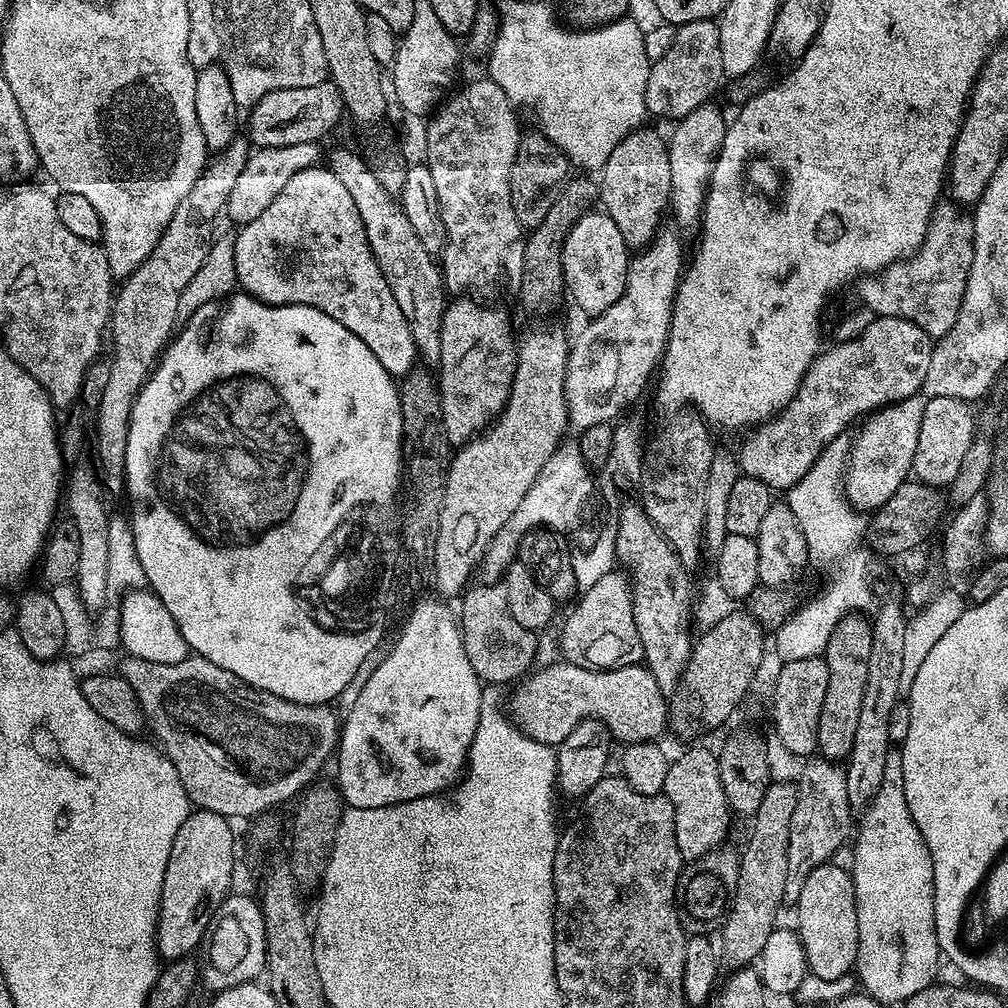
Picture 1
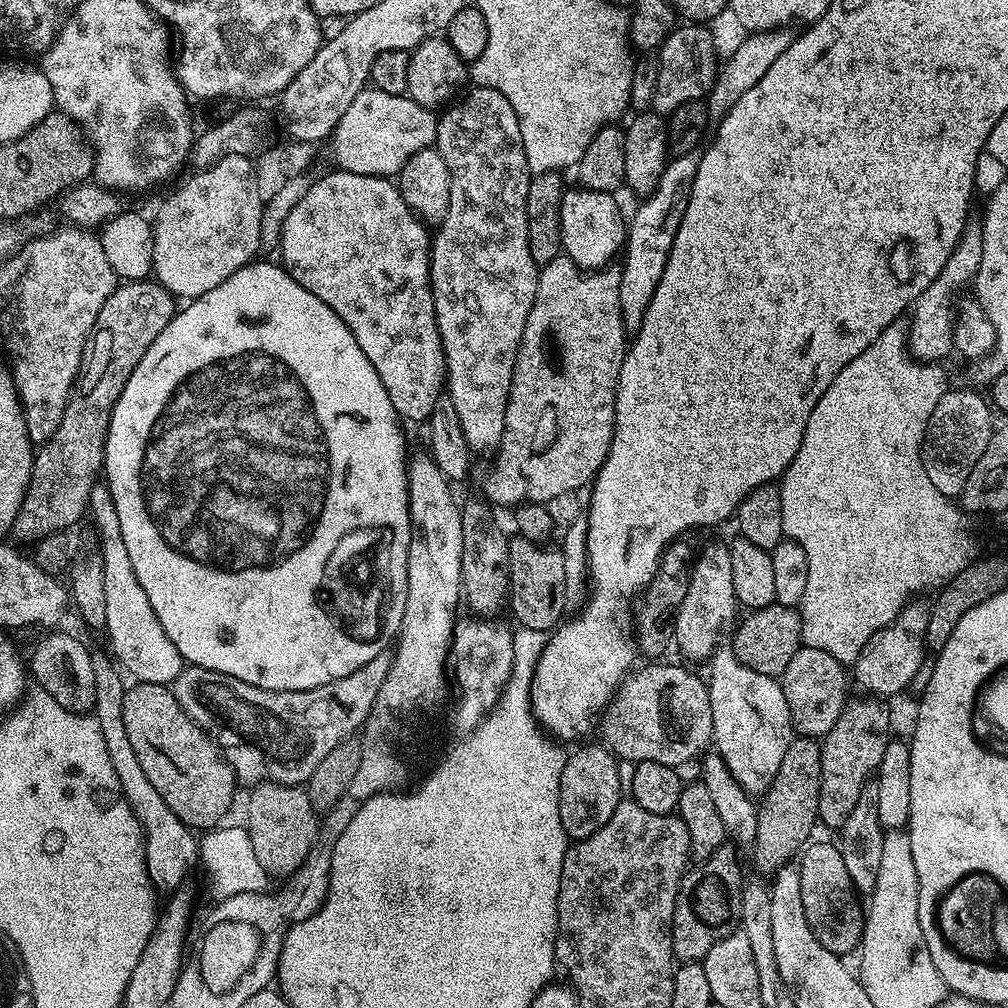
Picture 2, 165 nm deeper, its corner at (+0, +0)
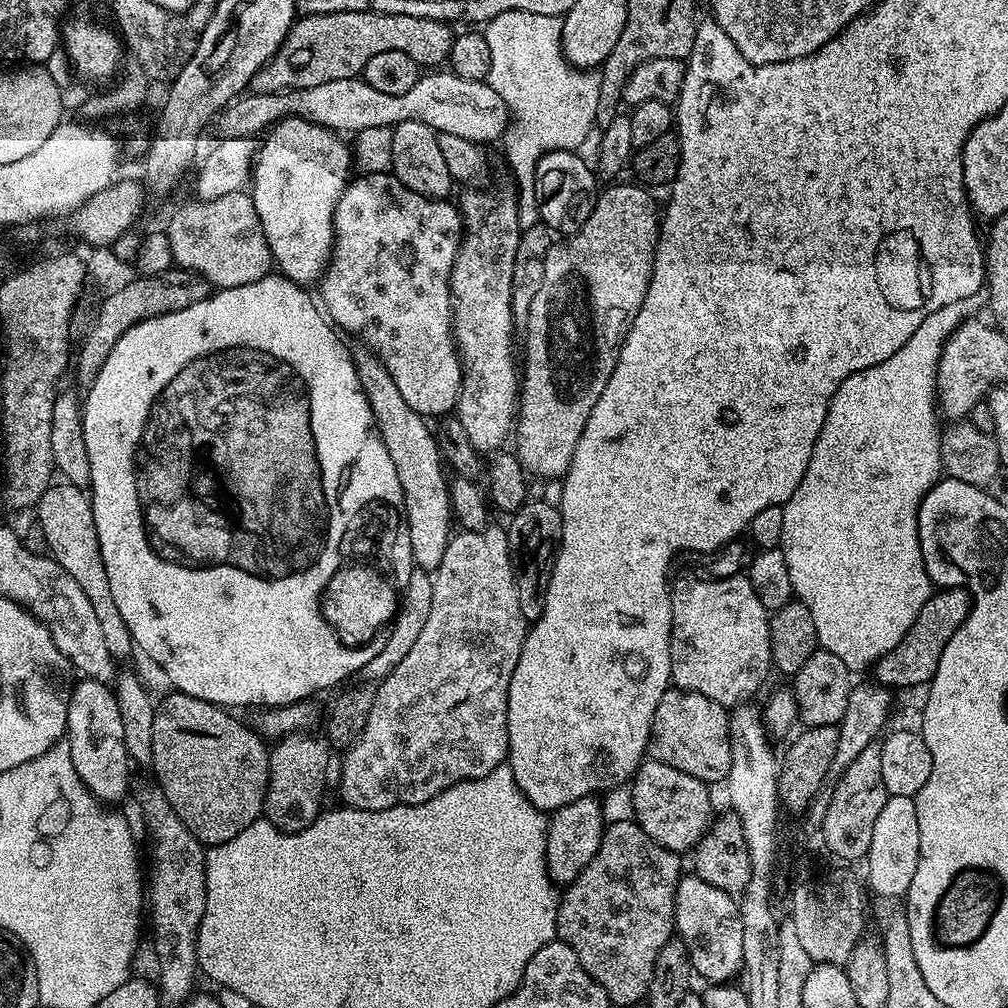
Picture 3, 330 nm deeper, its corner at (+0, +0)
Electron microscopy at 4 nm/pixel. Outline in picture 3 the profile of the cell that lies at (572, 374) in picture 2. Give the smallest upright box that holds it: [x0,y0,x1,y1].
[514,183,661,477]

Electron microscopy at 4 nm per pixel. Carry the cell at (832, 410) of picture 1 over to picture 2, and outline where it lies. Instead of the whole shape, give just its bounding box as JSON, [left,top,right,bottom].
[908,223,983,364]

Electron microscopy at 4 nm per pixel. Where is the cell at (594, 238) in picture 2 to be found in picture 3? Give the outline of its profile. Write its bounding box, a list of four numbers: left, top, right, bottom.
[536,151,597,234]

